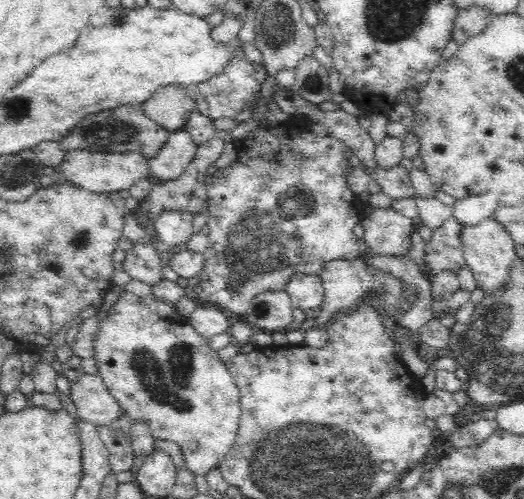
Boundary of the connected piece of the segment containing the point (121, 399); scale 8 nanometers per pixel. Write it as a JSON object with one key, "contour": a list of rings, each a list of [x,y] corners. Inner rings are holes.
{"contour":[[[124,292],[108,312],[102,313],[104,320],[100,320],[100,332],[94,342],[94,358],[97,374],[104,381],[105,388],[112,393],[121,412],[132,419],[132,424],[148,424],[156,441],[178,444],[187,469],[195,476],[205,477],[212,468],[219,466],[221,459],[236,443],[241,404],[234,374],[218,353],[208,346],[209,338],[191,325],[189,317],[152,294],[139,298]]]}

